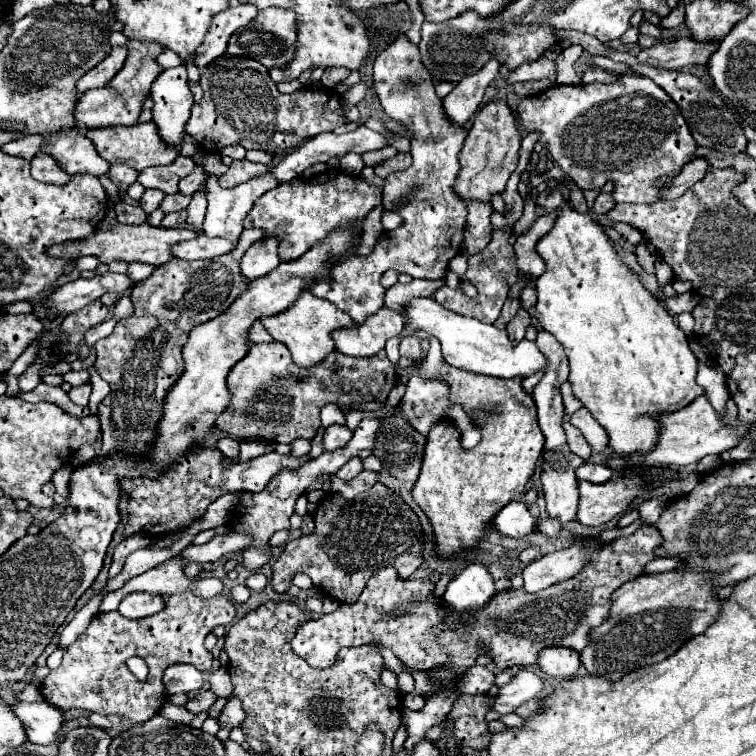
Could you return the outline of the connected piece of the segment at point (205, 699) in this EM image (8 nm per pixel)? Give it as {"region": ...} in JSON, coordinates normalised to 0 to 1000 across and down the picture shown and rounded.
{"region":[[[267,913],[246,931],[246,937],[257,944],[265,944],[265,942],[272,942],[283,931],[283,926],[286,926],[286,921],[278,913]]]}

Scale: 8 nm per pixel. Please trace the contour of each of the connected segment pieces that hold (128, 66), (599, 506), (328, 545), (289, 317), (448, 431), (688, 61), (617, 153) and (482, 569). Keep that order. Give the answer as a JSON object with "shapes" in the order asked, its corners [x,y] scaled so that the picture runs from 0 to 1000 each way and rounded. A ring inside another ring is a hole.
{"shapes":[[[[169,53],[169,77],[164,90],[159,93],[159,106],[148,106],[138,116],[116,119],[108,124],[108,130],[101,138],[101,161],[114,169],[130,169],[130,167],[175,167],[183,161],[183,153],[188,148],[190,132],[198,127],[201,108],[214,98],[214,87],[206,82],[206,74],[217,66],[214,58],[206,56],[185,56],[185,53]]],[[[817,630],[802,640],[765,640],[767,667],[762,688],[772,696],[791,696],[807,690],[812,683],[828,677],[831,667],[852,651],[852,635],[844,630]]],[[[503,638],[468,661],[458,661],[447,651],[429,656],[421,664],[415,690],[415,704],[381,717],[365,741],[357,772],[368,786],[381,783],[389,759],[399,757],[407,759],[415,775],[434,791],[468,799],[495,754],[521,749],[526,762],[542,765],[558,746],[561,704],[553,683],[524,651]]],[[[407,384],[399,386],[399,392],[386,407],[381,407],[368,418],[347,421],[347,429],[365,452],[376,455],[384,463],[386,479],[397,487],[410,487],[415,481],[423,481],[437,466],[442,466],[442,450],[439,450],[442,437],[471,434],[471,426],[463,418],[458,418],[458,413],[442,407],[442,402],[437,402],[434,397],[413,392]]],[[[566,444],[566,452],[566,471],[556,481],[553,492],[563,500],[587,503],[595,513],[595,534],[611,537],[624,558],[630,556],[630,542],[635,540],[643,540],[648,548],[638,561],[627,561],[638,571],[630,593],[611,593],[611,571],[595,556],[577,558],[563,579],[558,622],[545,656],[569,685],[577,706],[577,728],[585,738],[590,738],[627,722],[635,709],[643,706],[648,683],[653,683],[664,667],[690,656],[696,638],[706,627],[709,611],[717,603],[720,577],[709,556],[706,526],[693,519],[690,500],[664,503],[601,487],[585,479],[579,450]],[[683,526],[690,526],[690,532]]],[[[902,48],[886,58],[868,56],[862,63],[854,63],[844,71],[844,79],[878,93],[902,93],[915,85],[934,85],[937,77],[950,66],[950,53],[923,56],[915,48]]],[[[833,95],[817,101],[810,111],[735,111],[714,124],[690,130],[683,151],[696,175],[714,177],[712,188],[725,196],[730,212],[762,246],[796,251],[802,241],[810,241],[815,267],[870,267],[876,249],[862,249],[862,241],[884,233],[884,246],[923,196],[889,130],[860,103]]],[[[640,746],[616,749],[590,778],[587,794],[608,812],[638,804],[656,786],[653,765]]]]}

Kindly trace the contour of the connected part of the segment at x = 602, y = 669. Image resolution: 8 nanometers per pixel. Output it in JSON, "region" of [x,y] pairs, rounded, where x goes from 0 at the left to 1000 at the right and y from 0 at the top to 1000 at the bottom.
{"region":[[[915,754],[907,757],[876,757],[860,762],[844,762],[841,767],[828,770],[810,788],[810,802],[804,807],[802,820],[780,833],[780,849],[767,862],[767,876],[778,886],[778,892],[799,894],[804,899],[820,899],[825,892],[839,889],[841,884],[876,876],[886,865],[892,865],[902,852],[907,852],[915,841],[929,839],[952,810],[952,791],[944,788],[947,775],[939,770],[942,762],[923,759]]]}

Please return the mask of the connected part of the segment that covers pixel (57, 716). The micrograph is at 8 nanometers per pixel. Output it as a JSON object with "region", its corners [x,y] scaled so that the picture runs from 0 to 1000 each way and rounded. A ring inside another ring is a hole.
{"region":[[[21,929],[16,934],[16,942],[24,947],[24,952],[32,958],[34,974],[45,984],[69,984],[77,976],[77,966],[85,955],[82,942],[71,937],[69,931],[53,929]]]}

